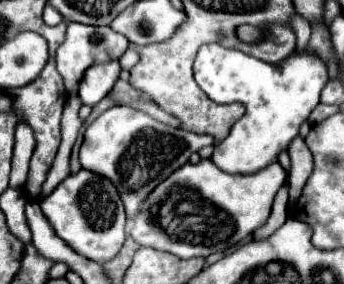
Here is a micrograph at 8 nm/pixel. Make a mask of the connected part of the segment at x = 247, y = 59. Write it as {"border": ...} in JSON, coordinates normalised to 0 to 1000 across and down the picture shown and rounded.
{"border":[[[628,151],[587,158],[570,215],[564,215],[564,278],[581,299],[581,313],[628,363],[703,363],[715,377],[715,405],[674,447],[669,475],[622,511],[616,574],[657,602],[657,609],[738,609],[773,588],[785,567],[802,567],[808,539],[837,518],[837,504],[866,475],[866,454],[878,426],[895,419],[895,405],[913,391],[913,377],[930,363],[930,320],[953,292],[953,229],[948,215],[907,187],[907,180],[855,180],[826,215],[791,229],[773,215],[756,215],[733,194],[715,194],[692,173],[663,173]]]}

